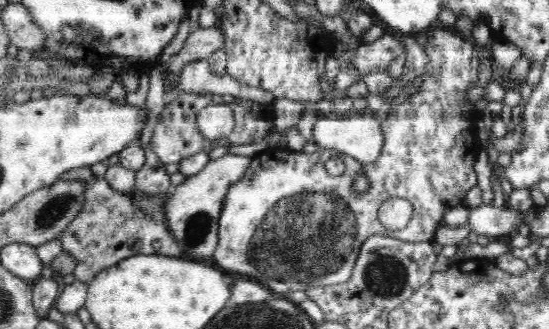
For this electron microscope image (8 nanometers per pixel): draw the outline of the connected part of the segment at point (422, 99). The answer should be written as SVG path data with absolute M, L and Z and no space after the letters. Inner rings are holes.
M436 25L434 29L427 29L427 43L424 46L426 56L428 56L428 65L426 70L421 75L422 84L419 87L419 92L407 96L402 104L390 109L387 119L381 123L381 130L383 133L383 146L379 156L368 165L360 164L356 158L346 155L340 151L330 151L322 148L314 153L304 153L289 151L288 149L266 150L252 157L251 165L246 169L246 173L236 185L232 185L229 193L226 195L224 207L220 211L219 225L218 225L218 243L214 250L214 261L229 272L244 273L252 276L252 279L258 283L268 287L274 294L284 296L289 291L308 291L312 285L319 283L322 286L329 286L334 284L345 284L351 276L355 261L362 243L366 241L366 237L370 235L386 235L398 238L402 241L419 242L433 239L435 231L438 228L438 223L442 219L442 215L448 211L449 208L466 206L465 198L468 195L468 190L476 185L476 171L474 170L474 163L478 157L479 151L484 148L477 136L476 118L471 115L468 102L466 102L466 93L470 91L470 87L474 87L478 82L478 70L480 66L480 57L482 51L475 45L474 39L466 38L458 33L453 27L444 28ZM330 157L340 157L344 161L345 171L341 176L330 175L324 168L326 161ZM363 173L369 181L369 188L364 195L357 195L354 191L354 181L356 175ZM391 198L402 198L414 203L414 213L411 215L410 221L406 224L404 229L398 231L389 230L378 217L378 210L384 201Z

